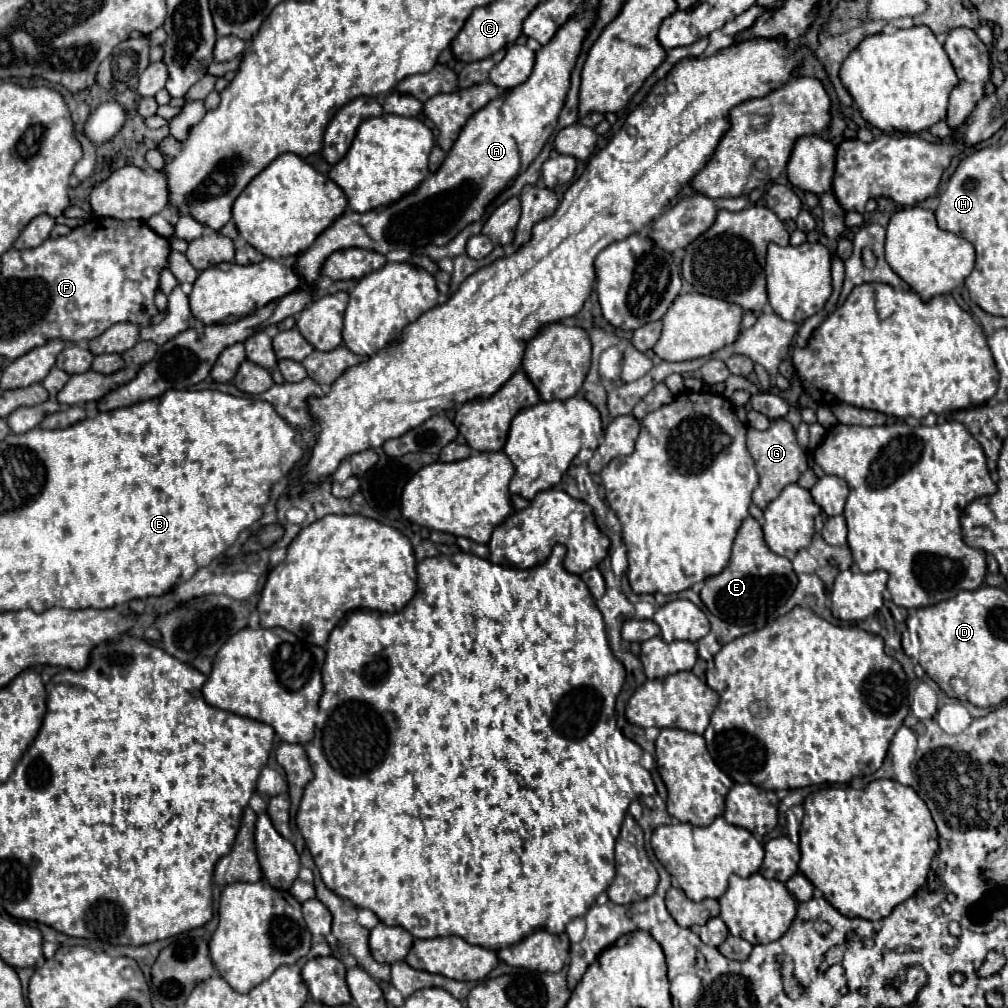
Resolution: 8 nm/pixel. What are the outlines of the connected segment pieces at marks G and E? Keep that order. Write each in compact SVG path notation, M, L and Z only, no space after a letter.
M787 419L771 421L769 429L765 429L765 431L749 427L747 429L747 451L753 457L757 473L759 473L759 487L753 491L753 503L761 509L769 501L773 501L785 485L795 483L801 477L801 473L805 473L805 469L807 469L807 457L805 457L803 449L797 445L795 429Z
M749 515L739 527L737 539L733 543L733 555L727 567L719 575L713 575L705 581L701 589L701 601L713 615L721 617L723 621L733 625L755 625L761 629L777 611L777 607L781 607L791 597L795 587L797 575L793 573L791 561L773 553L765 545L761 525L755 517Z

